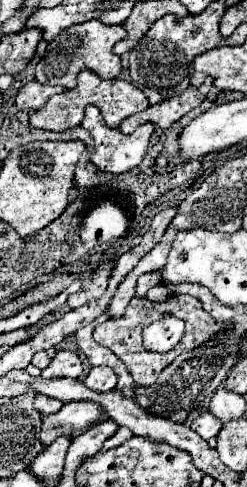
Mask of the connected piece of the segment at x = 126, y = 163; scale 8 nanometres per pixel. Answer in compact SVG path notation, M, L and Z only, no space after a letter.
M88 106L82 126L94 138L92 162L106 172L122 174L138 166L144 158L148 140L154 132L152 124L138 126L132 134L122 134L118 128L108 128L96 106Z

